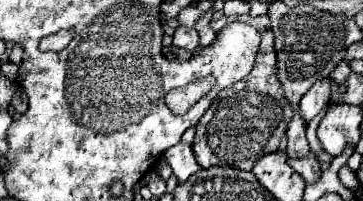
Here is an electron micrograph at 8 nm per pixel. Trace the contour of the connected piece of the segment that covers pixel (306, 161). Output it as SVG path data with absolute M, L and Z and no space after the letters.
M310 154L310 156L306 156L306 158L298 160L298 162L290 160L290 166L292 166L292 168L294 168L302 178L304 178L306 184L314 184L314 182L322 176L320 164L318 164L318 160L316 160L314 154Z

